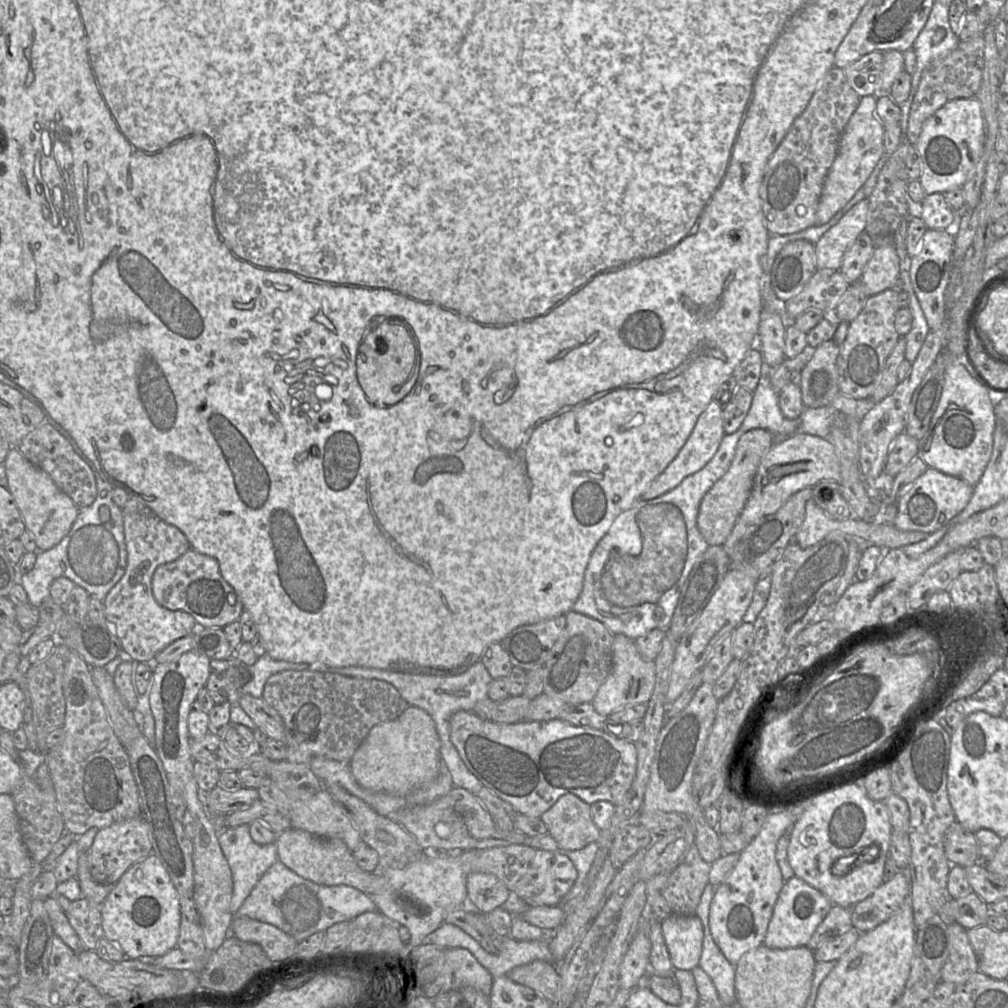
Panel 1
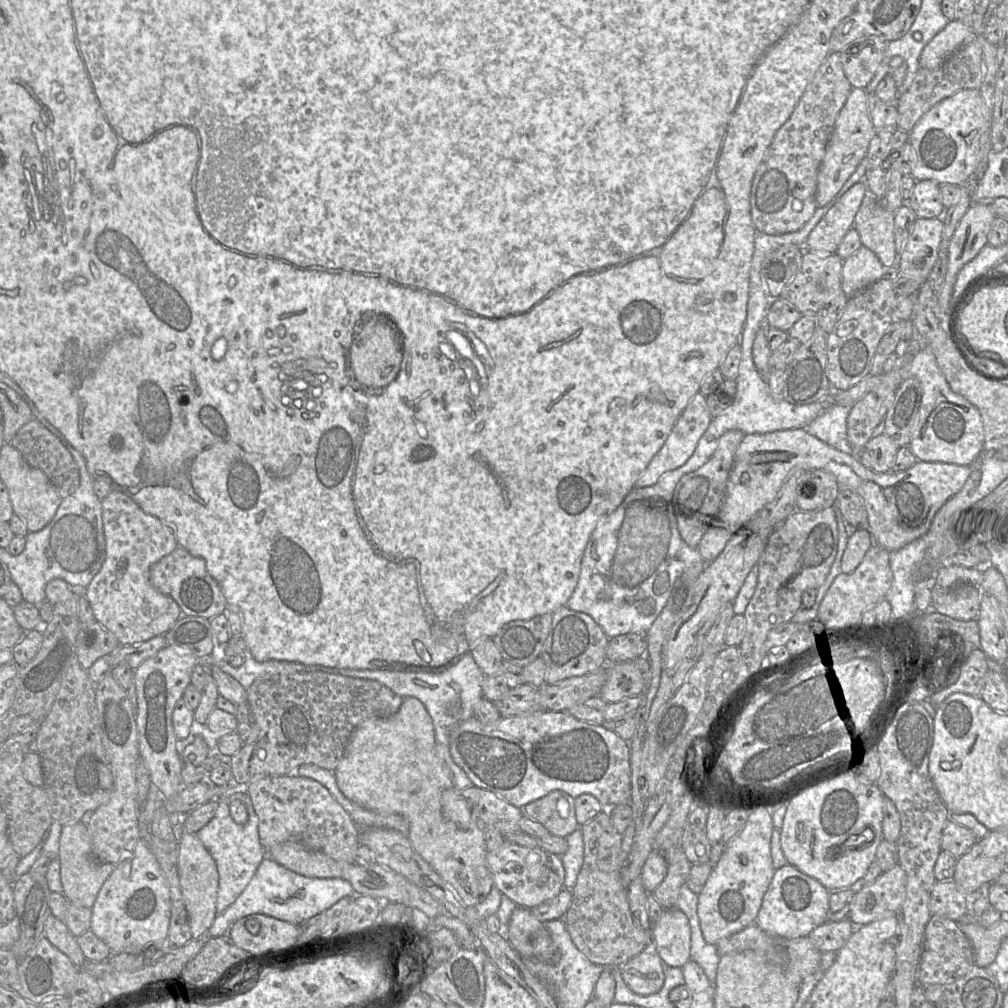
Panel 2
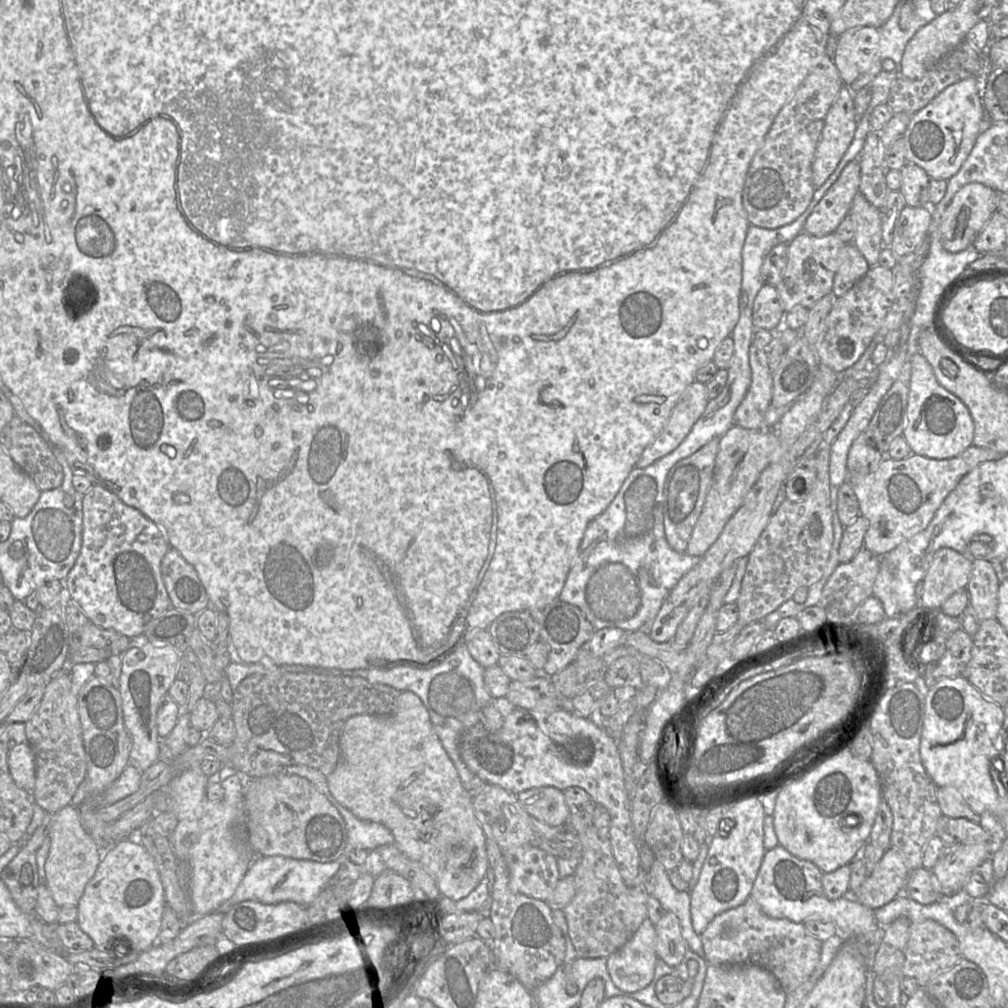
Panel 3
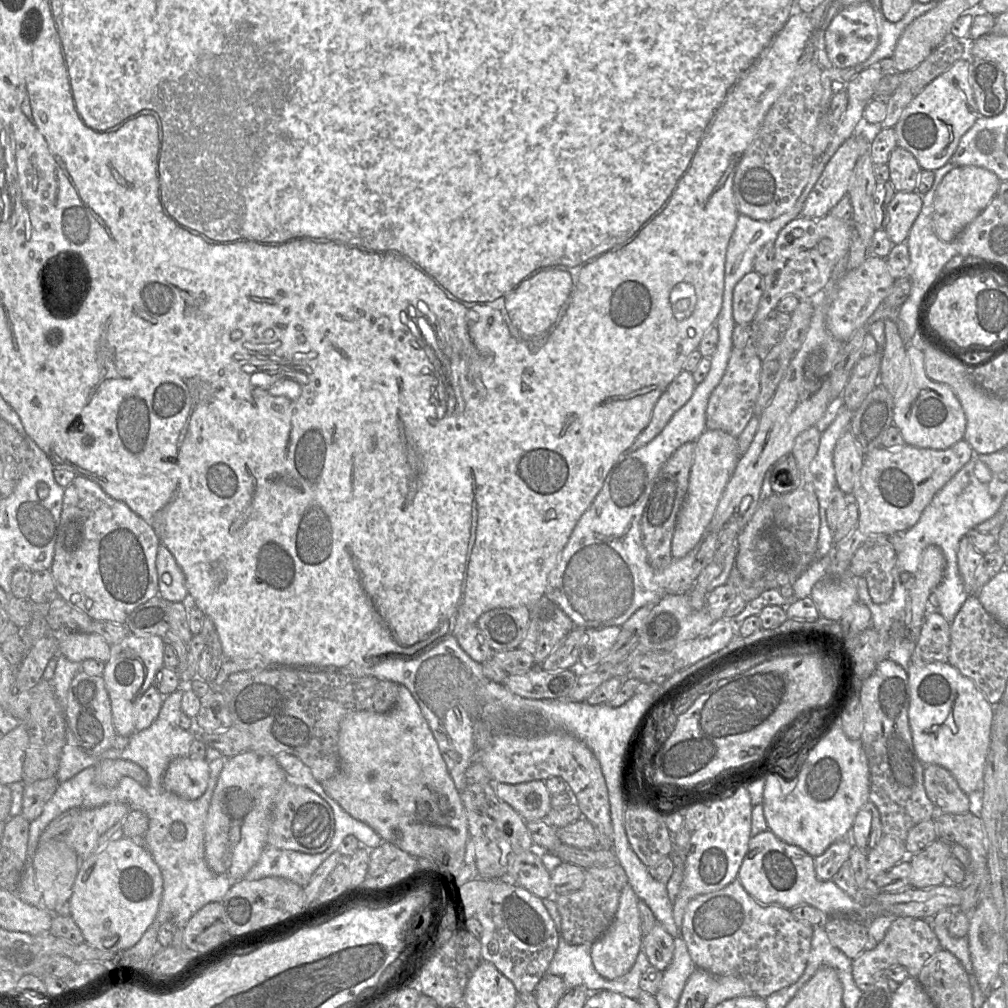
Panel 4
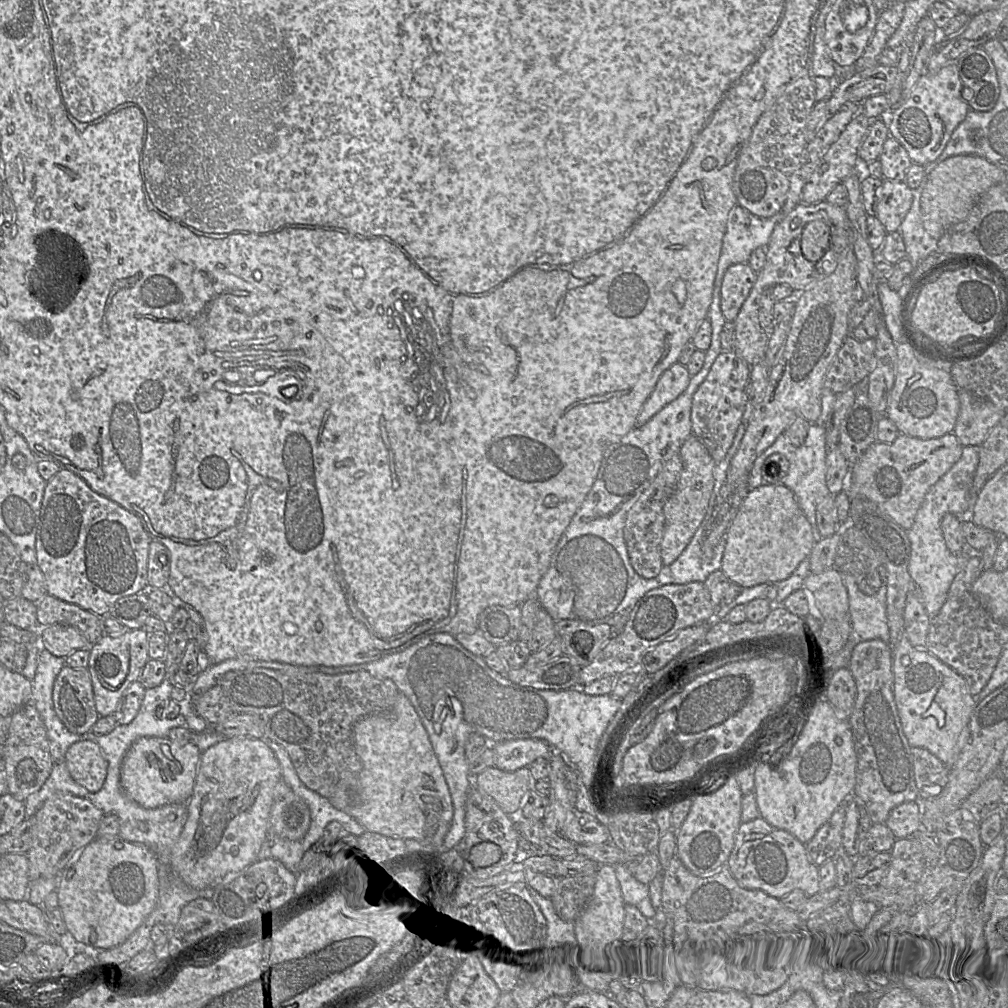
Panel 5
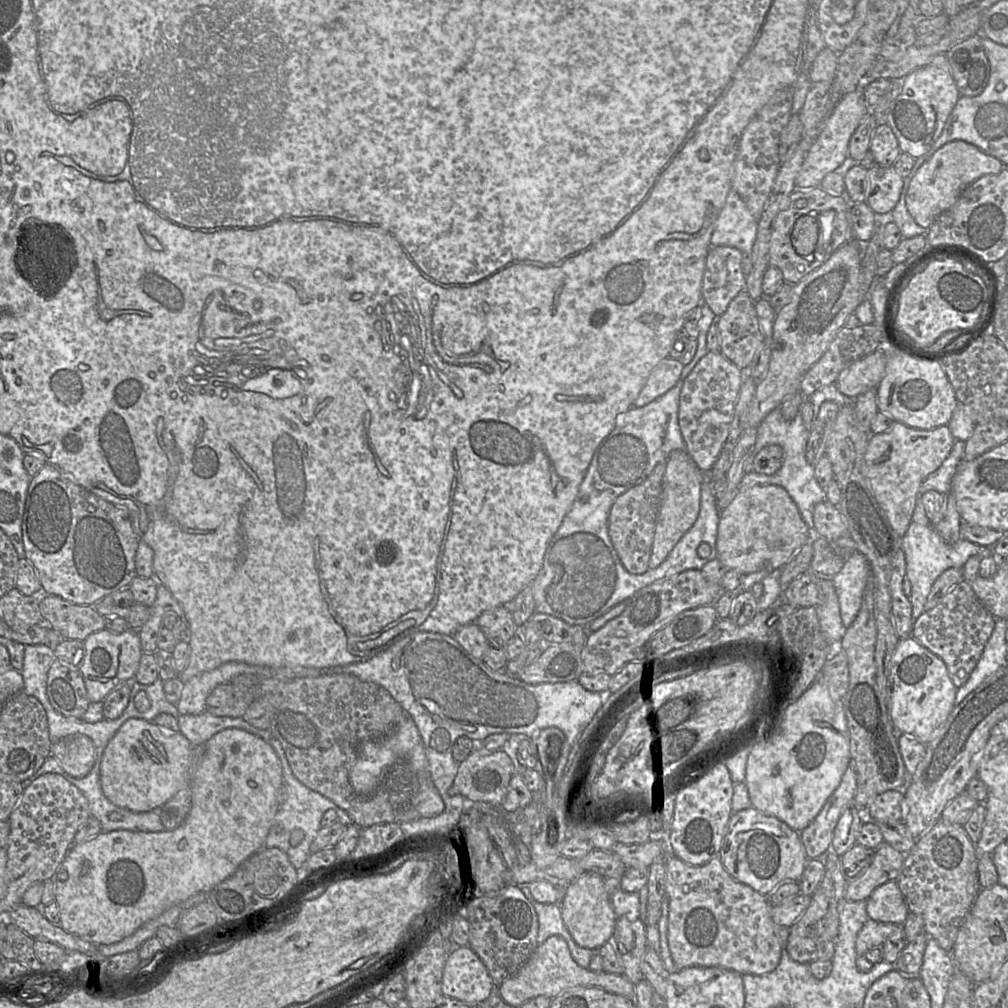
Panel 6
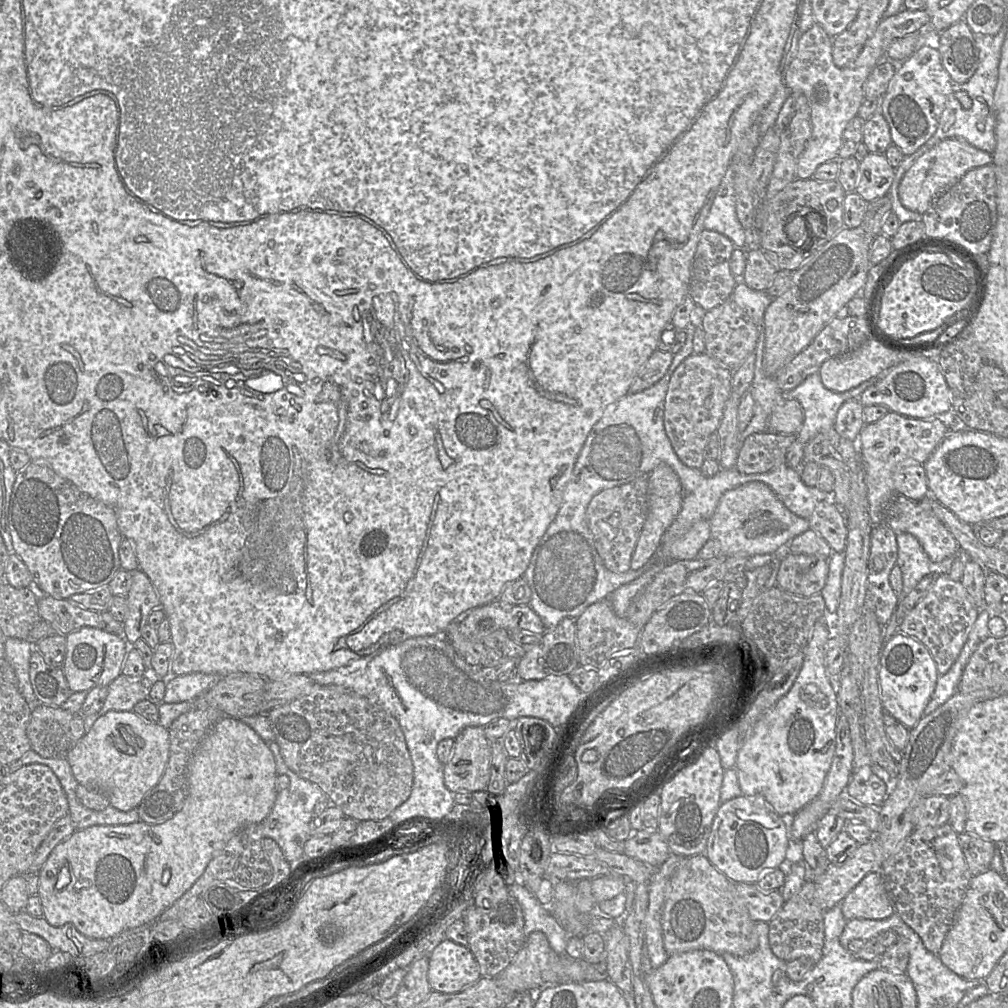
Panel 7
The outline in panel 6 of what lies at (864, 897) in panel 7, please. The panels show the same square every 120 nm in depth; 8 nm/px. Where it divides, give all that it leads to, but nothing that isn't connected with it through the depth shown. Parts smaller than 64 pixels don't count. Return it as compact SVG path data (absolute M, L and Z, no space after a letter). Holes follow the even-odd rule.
M895 881L877 887L866 900L866 912L871 920L903 925L909 909Z

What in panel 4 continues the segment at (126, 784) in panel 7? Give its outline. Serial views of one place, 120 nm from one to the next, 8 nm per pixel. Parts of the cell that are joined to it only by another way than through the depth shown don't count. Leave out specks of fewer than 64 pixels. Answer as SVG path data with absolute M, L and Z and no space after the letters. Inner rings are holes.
M182 757L173 760L163 776L163 784L169 792L194 800L207 790L210 780L210 768L201 759Z

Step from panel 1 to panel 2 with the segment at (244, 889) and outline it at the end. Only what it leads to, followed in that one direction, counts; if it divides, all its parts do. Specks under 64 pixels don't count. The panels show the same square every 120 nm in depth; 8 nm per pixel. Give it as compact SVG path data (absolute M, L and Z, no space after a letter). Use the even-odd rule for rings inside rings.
M235 793L228 800L240 800L243 803L248 813L247 822L242 825L236 823L230 817L227 800L219 800L214 817L196 832L216 864L218 872L217 914L224 912L237 899L254 876L262 860L267 856L267 850L263 848L259 839L258 819L247 794Z

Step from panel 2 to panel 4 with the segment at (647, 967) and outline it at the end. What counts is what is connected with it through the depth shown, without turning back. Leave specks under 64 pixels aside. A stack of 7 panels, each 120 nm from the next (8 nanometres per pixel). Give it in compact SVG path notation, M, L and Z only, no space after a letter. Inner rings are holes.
M626 885L620 894L619 905L613 922L605 933L591 945L591 958L596 971L605 979L614 980L627 974L634 966L642 950L638 897Z

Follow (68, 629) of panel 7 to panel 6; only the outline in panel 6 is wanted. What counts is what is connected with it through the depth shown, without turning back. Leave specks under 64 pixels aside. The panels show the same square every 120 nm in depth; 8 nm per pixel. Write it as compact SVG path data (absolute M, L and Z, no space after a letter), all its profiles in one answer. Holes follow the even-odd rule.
M47 593L39 602L42 622L58 631L64 639L84 641L90 634L104 628L104 617L93 606L71 603L59 596Z

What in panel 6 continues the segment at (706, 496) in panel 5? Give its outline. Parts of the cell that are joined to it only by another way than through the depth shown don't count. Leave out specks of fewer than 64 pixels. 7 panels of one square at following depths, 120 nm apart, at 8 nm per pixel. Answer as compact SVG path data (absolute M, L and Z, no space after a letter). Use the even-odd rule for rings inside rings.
M674 450L666 459L662 497L659 506L649 568L658 567L668 556L681 537L695 523L701 500L704 473L696 466L686 450Z

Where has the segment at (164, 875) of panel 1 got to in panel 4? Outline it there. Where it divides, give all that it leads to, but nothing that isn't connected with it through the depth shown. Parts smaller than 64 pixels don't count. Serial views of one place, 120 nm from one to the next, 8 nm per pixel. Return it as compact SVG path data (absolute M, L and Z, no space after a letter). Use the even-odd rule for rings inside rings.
M115 838L101 849L86 858L82 858L73 885L72 895L67 903L70 906L70 917L80 929L84 942L106 951L120 945L133 947L152 924L161 901L163 880L159 867L150 853L138 840Z

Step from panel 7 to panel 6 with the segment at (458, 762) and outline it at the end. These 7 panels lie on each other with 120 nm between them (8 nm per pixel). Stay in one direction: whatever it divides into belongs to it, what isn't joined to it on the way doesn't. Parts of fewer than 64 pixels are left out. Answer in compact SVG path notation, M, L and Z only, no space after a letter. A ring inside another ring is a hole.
M477 746L465 760L459 763L449 794L462 795L468 802L486 802L501 806L514 773L515 763L505 750L492 752Z

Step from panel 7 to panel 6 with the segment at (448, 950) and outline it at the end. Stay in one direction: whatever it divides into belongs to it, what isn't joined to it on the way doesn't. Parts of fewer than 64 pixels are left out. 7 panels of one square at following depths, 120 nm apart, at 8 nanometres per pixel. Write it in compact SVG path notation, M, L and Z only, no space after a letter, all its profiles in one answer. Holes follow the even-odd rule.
M469 946L456 947L448 955L443 968L442 995L479 1005L490 996L493 985L484 963Z

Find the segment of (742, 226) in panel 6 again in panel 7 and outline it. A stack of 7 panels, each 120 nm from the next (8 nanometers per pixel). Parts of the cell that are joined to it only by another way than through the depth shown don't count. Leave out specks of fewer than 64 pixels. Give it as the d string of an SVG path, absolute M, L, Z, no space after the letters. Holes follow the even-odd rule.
M730 166L718 187L704 227L725 235L735 247L746 249L746 232L736 214L734 173Z

